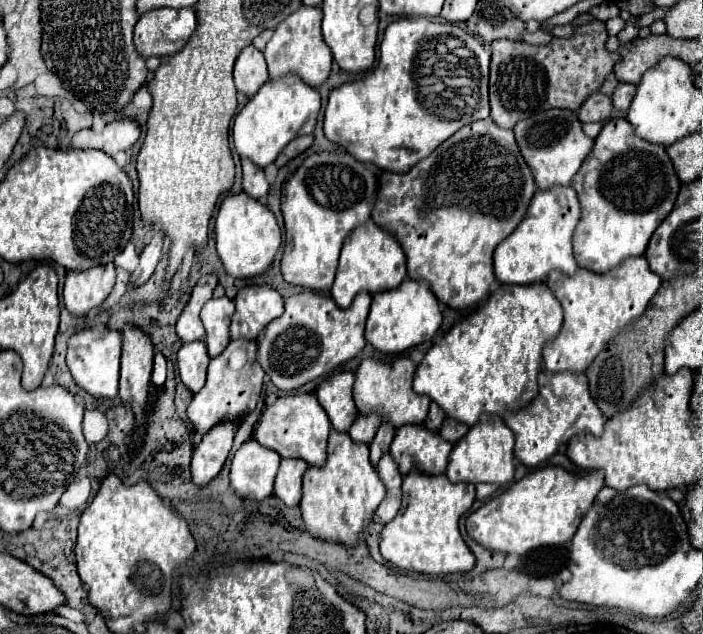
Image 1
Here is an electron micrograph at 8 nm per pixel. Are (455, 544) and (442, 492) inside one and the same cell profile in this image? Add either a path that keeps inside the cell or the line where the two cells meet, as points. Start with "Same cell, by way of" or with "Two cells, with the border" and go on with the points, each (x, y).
Same cell, by way of (452, 520)

